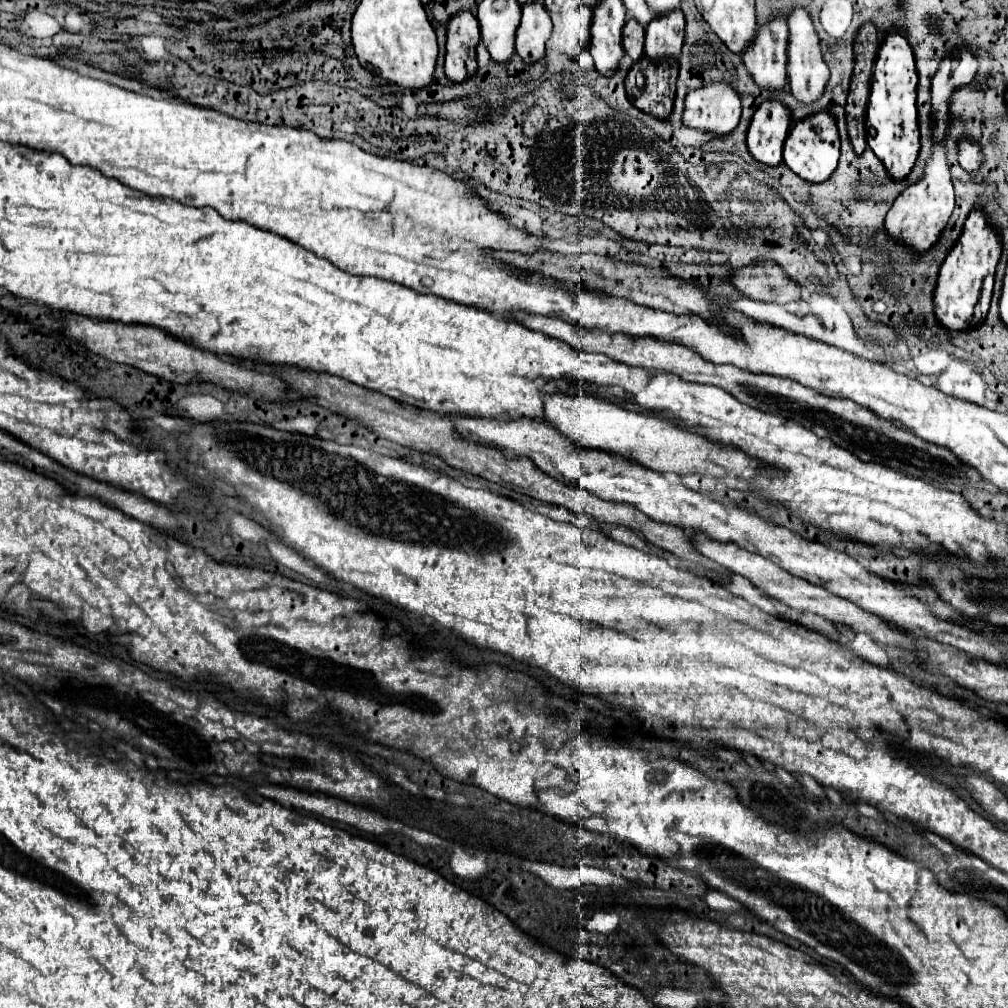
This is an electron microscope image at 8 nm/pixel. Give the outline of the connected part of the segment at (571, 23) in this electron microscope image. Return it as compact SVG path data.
M561 11L553 13L553 37L551 47L557 53L577 59L583 51L589 49L589 27L593 13L591 11Z

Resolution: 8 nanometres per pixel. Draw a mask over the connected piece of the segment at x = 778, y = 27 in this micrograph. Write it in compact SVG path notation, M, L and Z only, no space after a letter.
M777 17L759 27L753 45L745 49L743 63L759 87L783 89L787 83L787 21Z

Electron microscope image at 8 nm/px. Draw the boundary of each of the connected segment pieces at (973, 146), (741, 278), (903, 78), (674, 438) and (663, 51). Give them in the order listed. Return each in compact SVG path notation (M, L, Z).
M961 137L957 143L957 161L967 173L977 173L981 169L983 149L979 143L973 143L967 137Z
M757 261L731 277L735 289L749 299L787 305L801 299L801 287L771 261Z
M901 31L887 35L877 53L871 97L867 105L867 145L873 149L875 157L885 165L891 179L903 181L915 167L921 151L919 143L919 119L917 119L917 69L913 61L913 51Z
M545 395L545 421L569 437L577 447L605 449L609 453L633 459L653 471L683 473L711 473L717 477L743 477L757 475L759 461L733 447L709 443L699 435L677 431L661 419L653 419L635 411L627 411L615 403L593 397Z
M671 11L665 17L653 19L645 29L645 55L651 61L679 59L685 41L683 11Z

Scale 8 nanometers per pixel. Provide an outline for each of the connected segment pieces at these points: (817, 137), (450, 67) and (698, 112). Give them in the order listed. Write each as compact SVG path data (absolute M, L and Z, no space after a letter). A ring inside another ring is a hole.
M823 111L803 121L797 121L785 141L783 159L793 173L797 173L801 179L809 183L823 183L825 179L829 179L837 169L839 161L839 133L833 115L829 111Z
M463 11L449 21L445 55L445 75L449 81L461 83L477 73L475 49L479 39L479 23L469 11Z
M709 83L685 97L683 125L703 129L715 137L729 135L741 119L739 93L727 83Z

